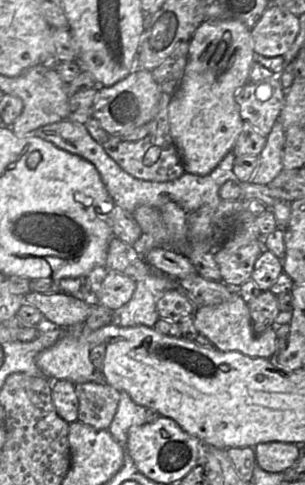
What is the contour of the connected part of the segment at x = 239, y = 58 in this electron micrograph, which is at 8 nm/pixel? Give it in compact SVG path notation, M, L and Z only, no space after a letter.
M205 19L189 41L189 57L183 78L168 108L171 135L187 173L205 176L211 173L224 156L232 151L244 120L236 102L236 92L246 84L255 52L251 29L239 21Z

